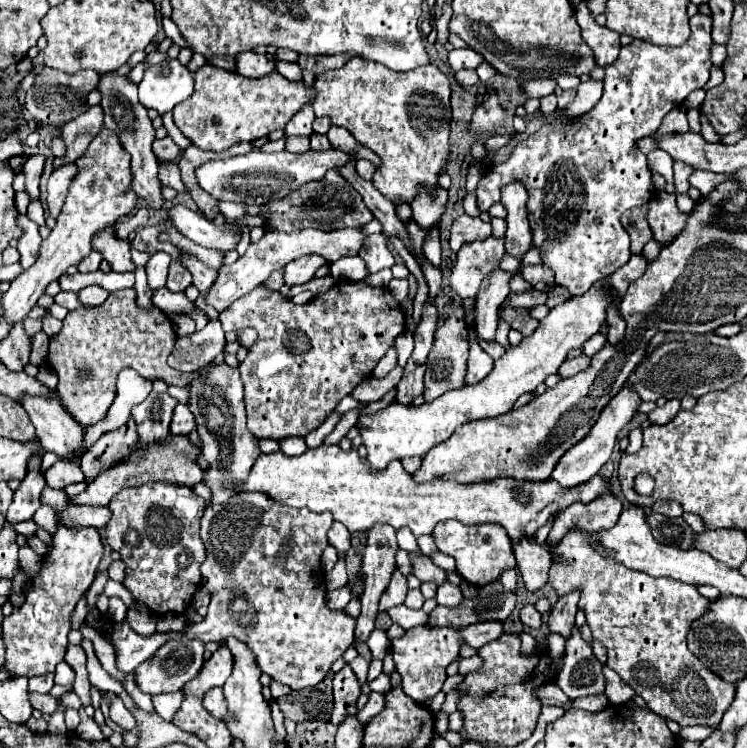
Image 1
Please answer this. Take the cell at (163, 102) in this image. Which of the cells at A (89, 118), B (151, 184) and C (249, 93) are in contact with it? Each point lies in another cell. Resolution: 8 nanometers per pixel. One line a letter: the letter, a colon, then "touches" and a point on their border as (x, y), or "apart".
A: apart
B: touches (138, 99)
C: touches (190, 95)

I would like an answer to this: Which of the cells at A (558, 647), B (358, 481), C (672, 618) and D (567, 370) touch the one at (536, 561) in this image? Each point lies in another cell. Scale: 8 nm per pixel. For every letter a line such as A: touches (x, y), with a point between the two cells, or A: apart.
A: apart
B: touches (524, 536)
C: touches (548, 571)
D: apart

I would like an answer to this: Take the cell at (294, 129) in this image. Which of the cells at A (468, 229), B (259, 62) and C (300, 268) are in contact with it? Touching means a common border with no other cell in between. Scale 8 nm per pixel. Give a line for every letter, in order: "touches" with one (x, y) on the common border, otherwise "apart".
A: apart
B: apart
C: apart

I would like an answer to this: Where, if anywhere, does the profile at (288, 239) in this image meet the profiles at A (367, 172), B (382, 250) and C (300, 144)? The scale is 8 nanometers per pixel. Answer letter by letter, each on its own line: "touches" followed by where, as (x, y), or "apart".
A: apart
B: touches (363, 245)
C: apart

